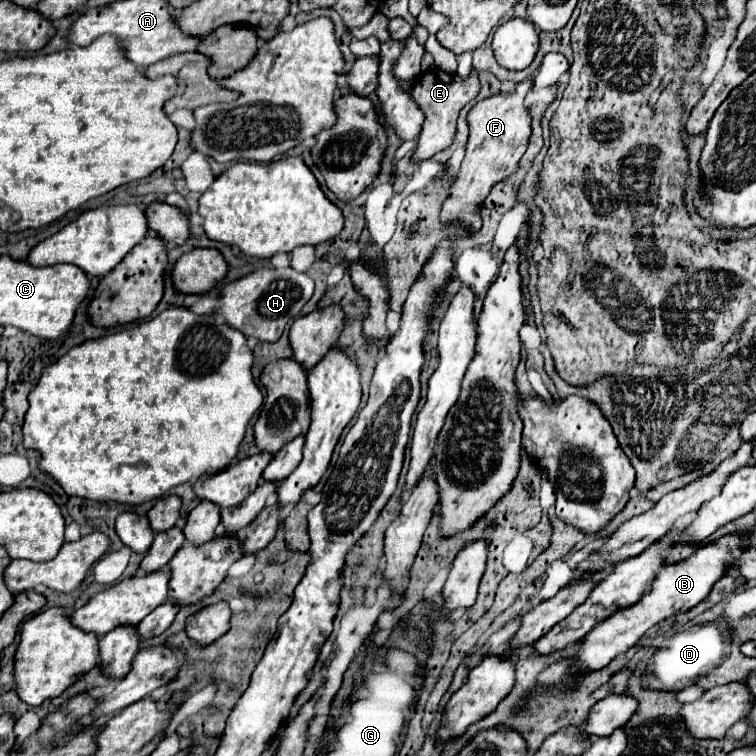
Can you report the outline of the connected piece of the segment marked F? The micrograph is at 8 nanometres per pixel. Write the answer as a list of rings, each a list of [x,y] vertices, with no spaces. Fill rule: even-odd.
[[[531,78],[517,84],[517,90],[513,94],[497,94],[487,100],[477,102],[469,114],[469,144],[465,158],[461,162],[461,168],[457,174],[453,174],[455,182],[451,188],[451,196],[443,204],[443,220],[455,222],[461,220],[463,226],[471,226],[473,230],[481,228],[479,216],[475,216],[475,208],[479,208],[479,200],[487,196],[487,192],[497,184],[499,180],[511,176],[519,168],[519,160],[523,158],[527,150],[527,142],[531,136],[531,116],[527,108],[523,106],[525,94],[531,88]]]

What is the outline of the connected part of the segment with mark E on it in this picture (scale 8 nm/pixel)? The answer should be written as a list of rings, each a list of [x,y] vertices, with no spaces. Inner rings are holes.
[[[431,68],[415,80],[411,94],[415,96],[417,104],[423,108],[425,122],[423,122],[423,130],[419,136],[419,144],[413,152],[413,160],[431,158],[437,152],[441,152],[453,144],[455,134],[457,134],[457,116],[465,104],[469,104],[471,100],[477,98],[479,90],[481,90],[481,82],[479,82],[475,68],[471,70],[471,74],[467,78],[459,76],[457,72],[453,74],[453,72],[445,72],[441,68]]]

